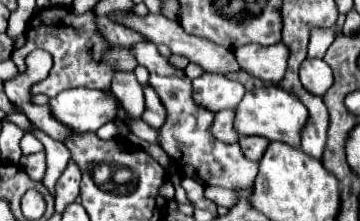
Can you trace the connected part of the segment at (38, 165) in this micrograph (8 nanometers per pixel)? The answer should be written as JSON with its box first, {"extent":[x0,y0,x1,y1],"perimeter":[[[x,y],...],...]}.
{"extent":[21,152,45,180],"perimeter":[[[37,152],[37,154],[29,154],[21,158],[21,166],[25,168],[25,172],[33,178],[33,180],[41,180],[45,174],[45,152]]]}

